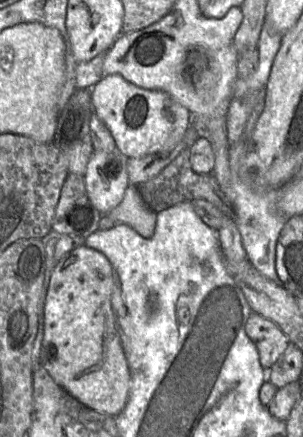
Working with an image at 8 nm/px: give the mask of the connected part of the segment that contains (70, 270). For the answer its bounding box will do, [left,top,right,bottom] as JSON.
[40,244,131,416]

